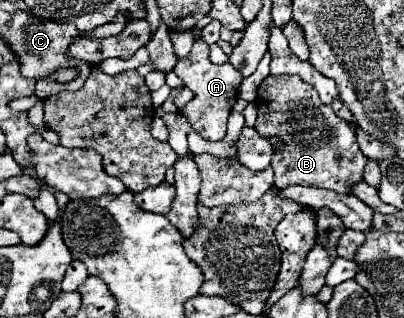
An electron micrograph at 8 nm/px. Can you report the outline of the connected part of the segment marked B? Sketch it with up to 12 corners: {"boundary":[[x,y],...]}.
{"boundary":[[298,75],[258,87],[278,189],[350,193],[368,159],[354,127]]}

